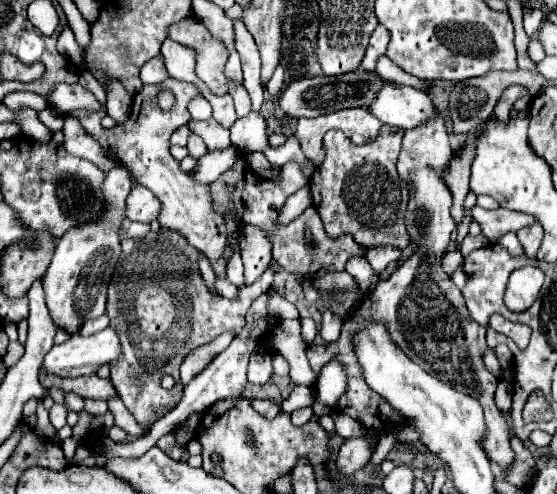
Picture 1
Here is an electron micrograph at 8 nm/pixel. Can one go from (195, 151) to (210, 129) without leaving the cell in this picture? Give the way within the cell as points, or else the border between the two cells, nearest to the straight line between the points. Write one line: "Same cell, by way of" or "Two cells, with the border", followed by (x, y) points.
Two cells, with the border (192, 133), (199, 135), (204, 140), (205, 146), (207, 146), (209, 151)

